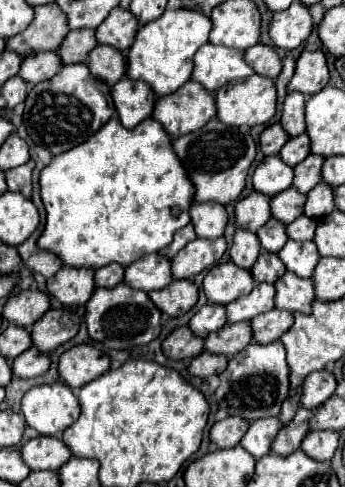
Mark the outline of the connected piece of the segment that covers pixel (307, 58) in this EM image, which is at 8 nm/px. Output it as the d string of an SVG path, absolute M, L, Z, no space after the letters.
M305 49L297 61L295 75L287 87L287 91L301 91L303 95L313 95L311 89L293 89L293 87L319 87L319 91L329 83L329 67L327 57L321 49Z

